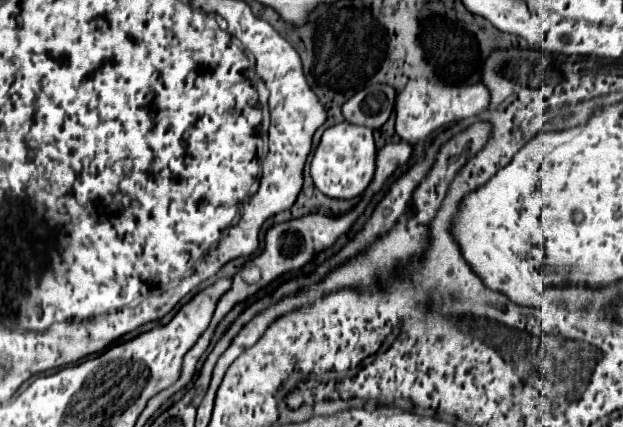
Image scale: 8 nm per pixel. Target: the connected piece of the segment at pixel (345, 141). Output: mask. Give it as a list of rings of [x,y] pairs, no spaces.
[[[342,122],[324,130],[322,140],[312,158],[310,174],[314,178],[314,186],[322,194],[330,198],[356,198],[370,184],[374,176],[374,162],[376,162],[376,146],[372,130]]]

